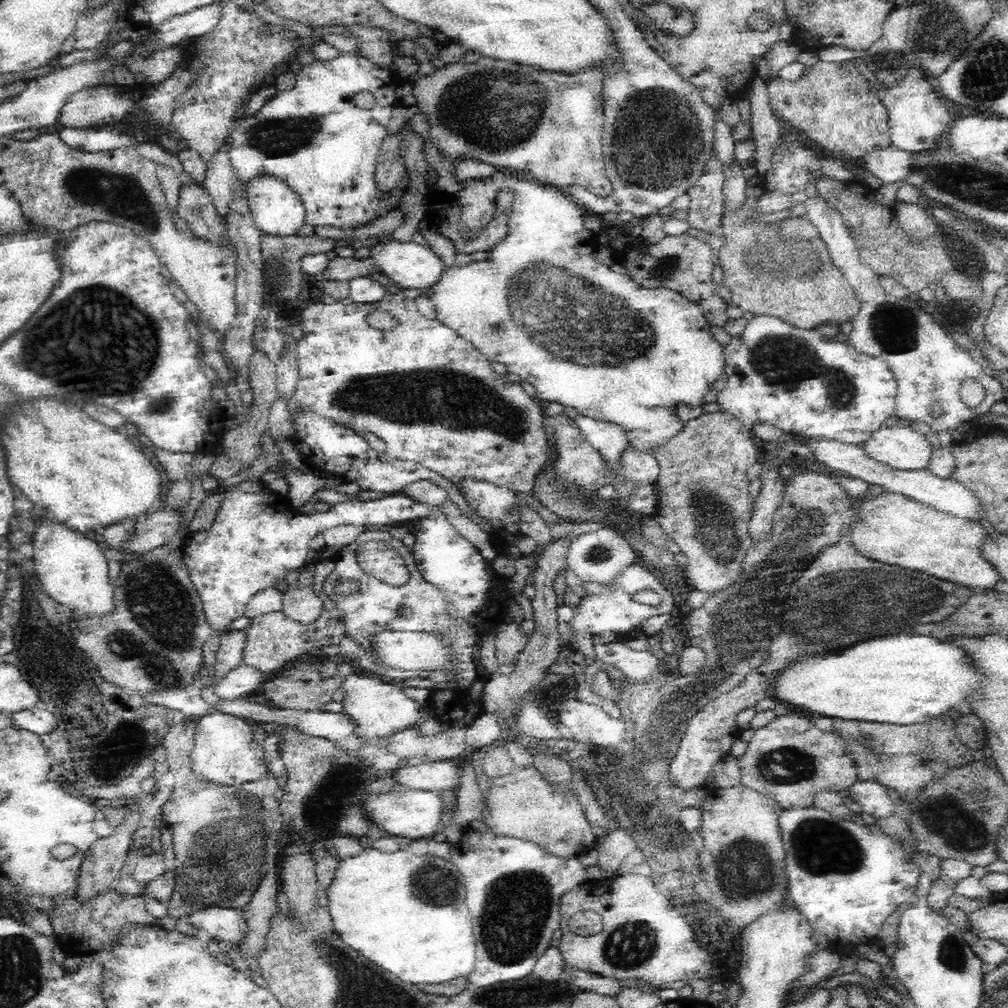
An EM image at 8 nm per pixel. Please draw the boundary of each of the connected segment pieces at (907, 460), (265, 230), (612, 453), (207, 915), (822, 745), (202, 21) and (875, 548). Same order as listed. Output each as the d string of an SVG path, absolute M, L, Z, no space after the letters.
M883 424L860 444L873 460L894 470L924 470L933 451L925 435L912 427Z
M264 173L254 175L244 182L246 185L246 196L254 226L262 234L272 236L292 236L296 234L297 229L305 224L304 205L284 182L276 175Z
M579 415L576 418L580 429L594 447L599 448L612 467L615 475L615 464L619 452L629 443L628 429L612 421L601 421Z
M206 907L188 913L186 920L209 939L220 939L234 944L247 931L241 909Z
M796 713L778 716L768 726L760 728L748 742L747 751L738 757L741 784L758 792L768 794L778 801L782 809L813 807L813 796L822 789L845 791L858 781L857 772L841 750L841 740L831 732L818 729L808 719Z
M224 3L204 5L202 8L164 24L160 30L155 31L157 40L154 41L154 48L159 49L162 43L178 45L183 39L204 37L204 34L216 30L216 26L224 18L224 7L222 6Z
M888 491L852 498L849 516L850 545L860 557L864 557L868 561L928 574L951 584L964 584L970 590L994 588L996 582L1001 580L997 572L986 561L982 561L978 555L978 546L980 546L980 540L986 536L986 531L979 523L970 521L968 518L936 510L922 502Z

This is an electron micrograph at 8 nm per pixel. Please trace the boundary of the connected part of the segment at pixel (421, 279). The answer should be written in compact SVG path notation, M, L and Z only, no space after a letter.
M392 238L390 241L380 241L368 250L369 260L373 266L388 279L402 289L422 289L430 287L436 282L443 270L440 261L424 245L410 242L400 242Z

